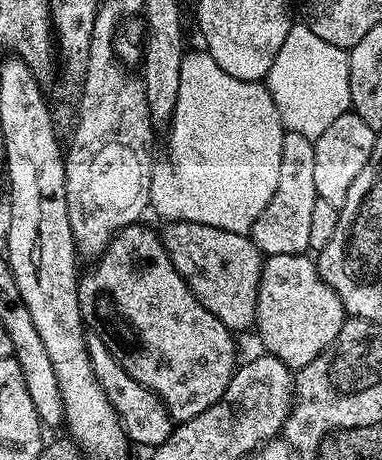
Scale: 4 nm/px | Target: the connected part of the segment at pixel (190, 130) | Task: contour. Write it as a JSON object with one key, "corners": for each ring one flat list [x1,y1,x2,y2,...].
{"corners":[[207,52,200,54,185,53,182,60,182,76,178,76,178,104,172,113,172,120,168,130,168,162,155,167,152,171,152,197,151,209,157,210,168,222,201,222,210,224,219,230,226,232,238,232,248,234,252,226,262,216,266,204,270,204,270,196,274,196,274,188,278,188,278,171,282,168,282,140,285,136,285,128,278,116,278,108,270,96,267,85,263,81,247,82,230,76,230,72,222,72,218,64]]}

